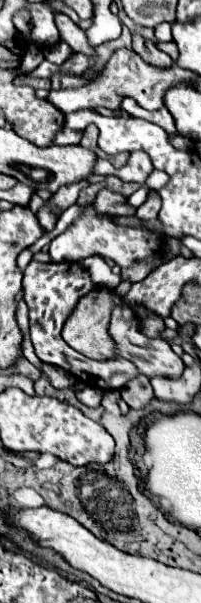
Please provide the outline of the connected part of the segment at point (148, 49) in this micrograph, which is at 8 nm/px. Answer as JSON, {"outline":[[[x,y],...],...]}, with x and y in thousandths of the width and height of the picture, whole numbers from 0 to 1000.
{"outline":[[[682,55],[662,58],[662,85],[692,88],[731,104],[781,108],[781,111],[841,111],[841,108],[861,104],[851,95],[841,95],[831,88],[791,85],[761,68],[731,68],[731,65],[711,65],[711,61],[682,58]]]}

